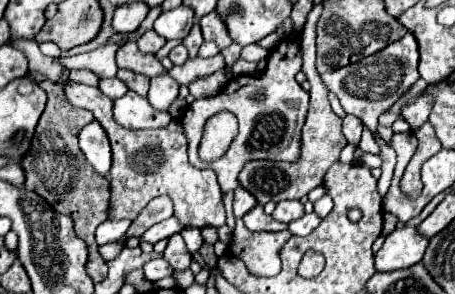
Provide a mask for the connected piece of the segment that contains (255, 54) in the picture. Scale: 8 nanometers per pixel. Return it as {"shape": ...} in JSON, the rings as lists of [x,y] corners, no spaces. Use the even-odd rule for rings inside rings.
{"shape":[[[258,45],[244,47],[242,53],[240,53],[240,59],[244,59],[244,61],[260,61],[262,59],[262,47],[258,47]]]}

